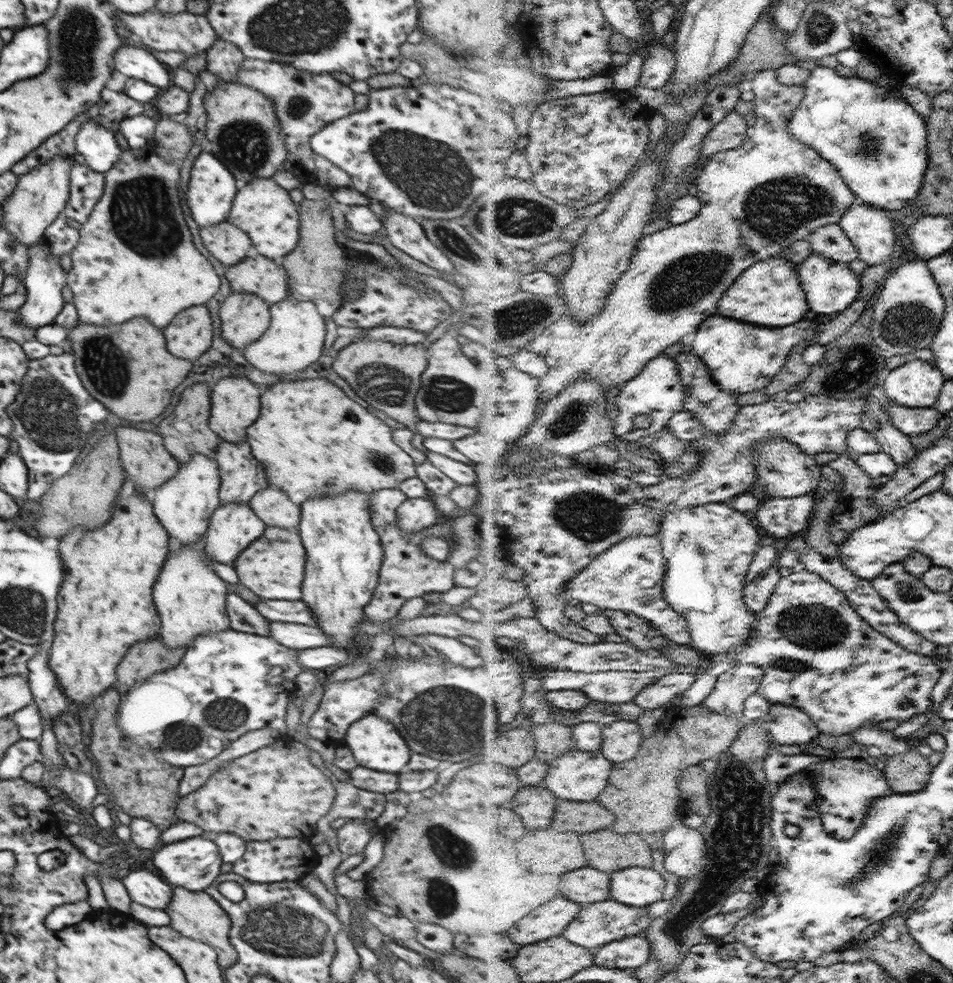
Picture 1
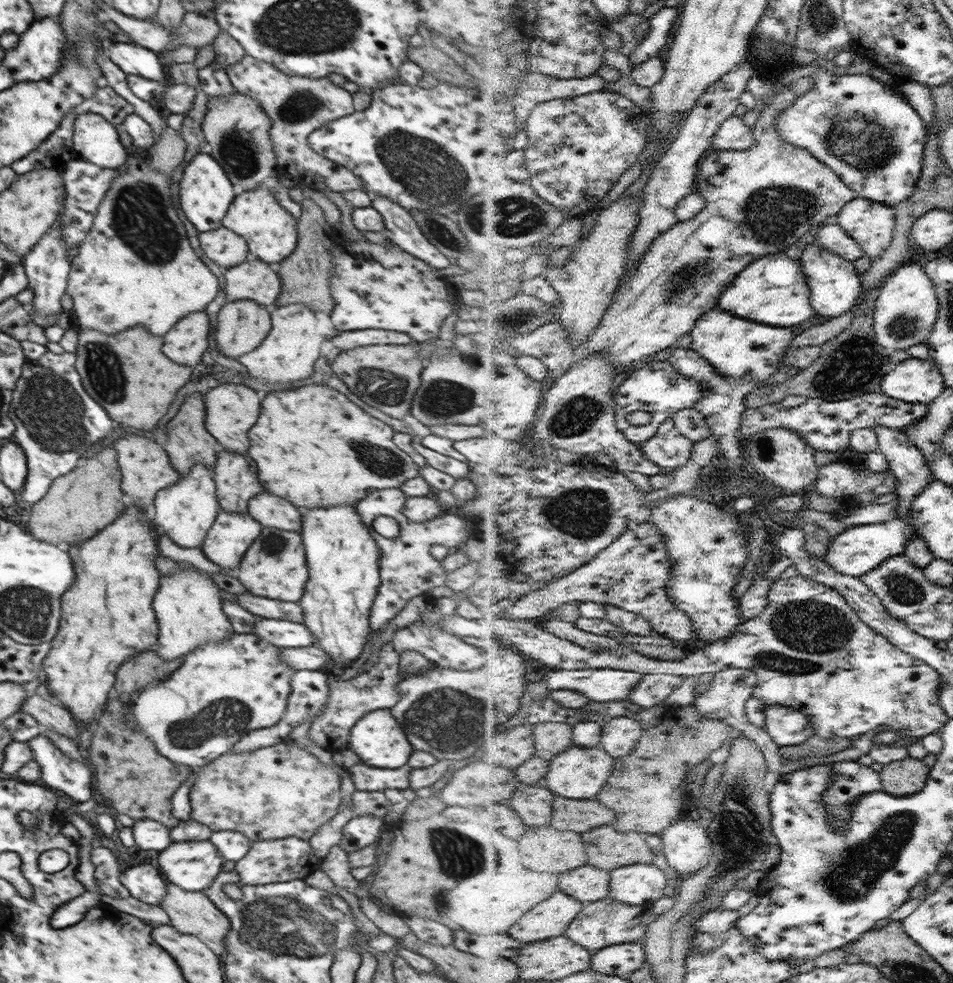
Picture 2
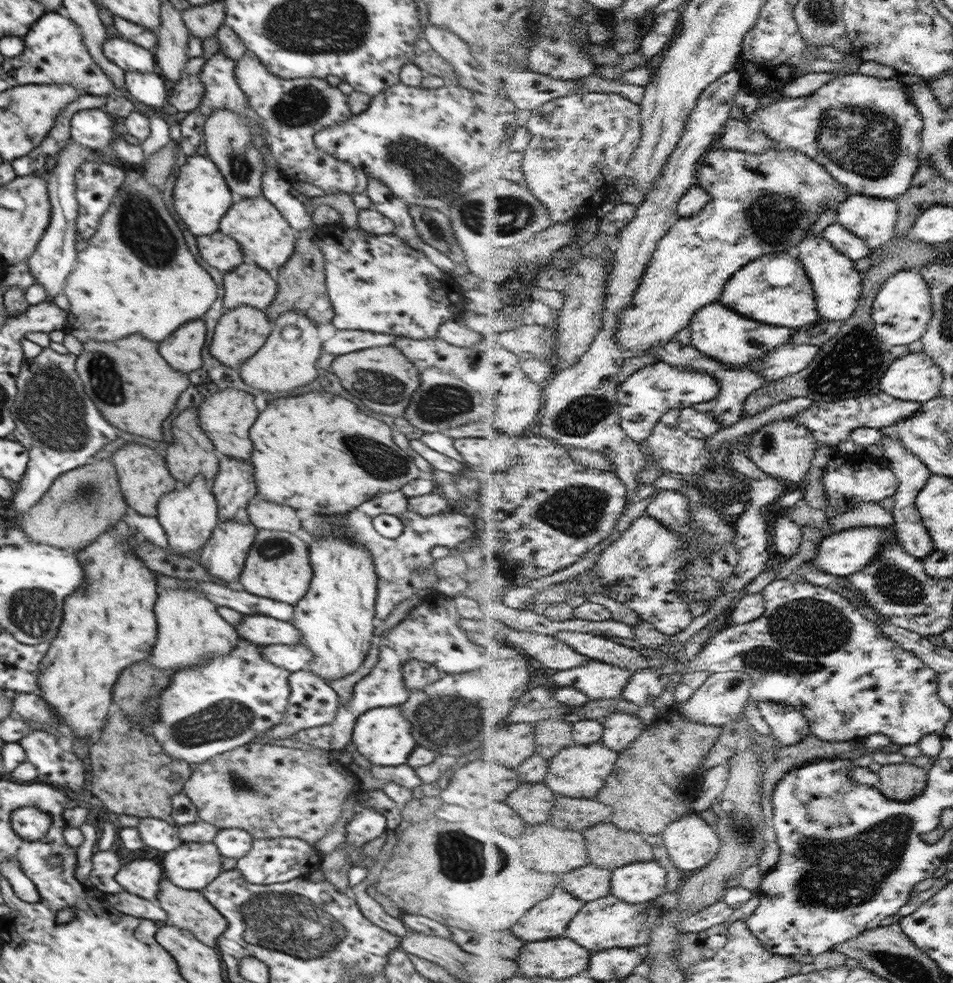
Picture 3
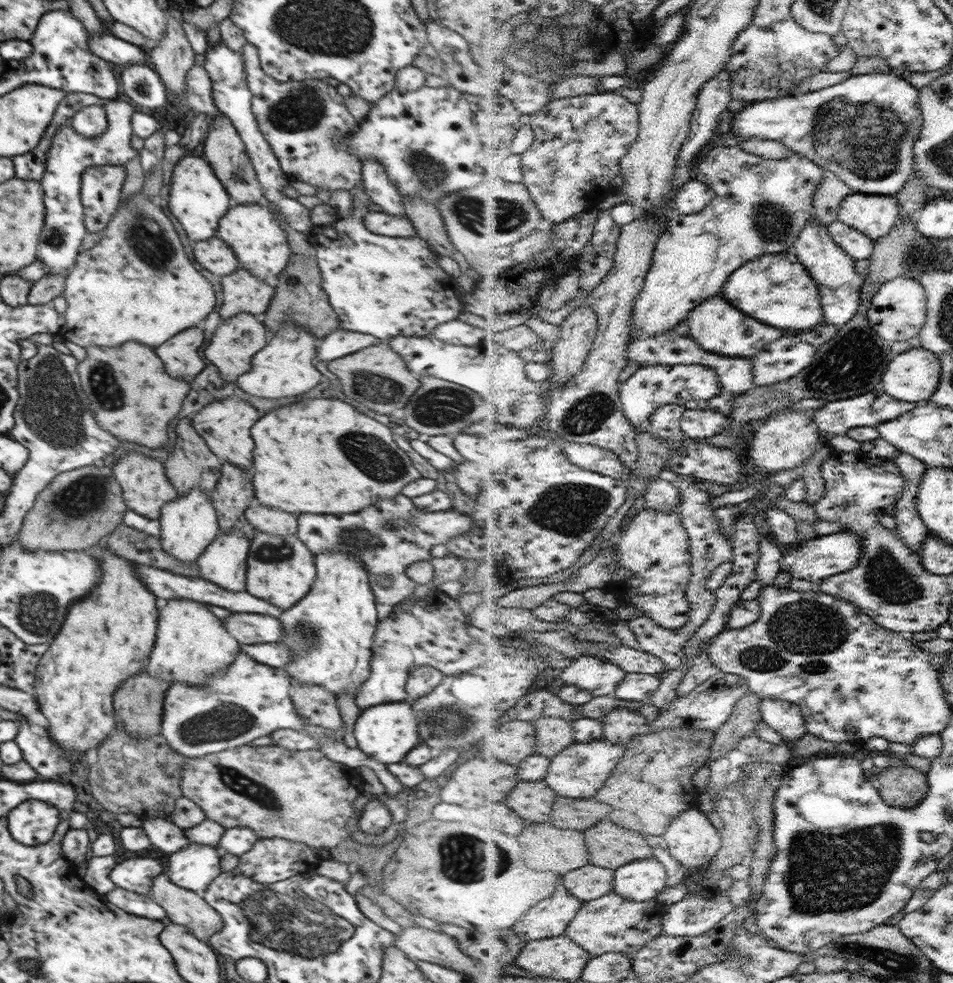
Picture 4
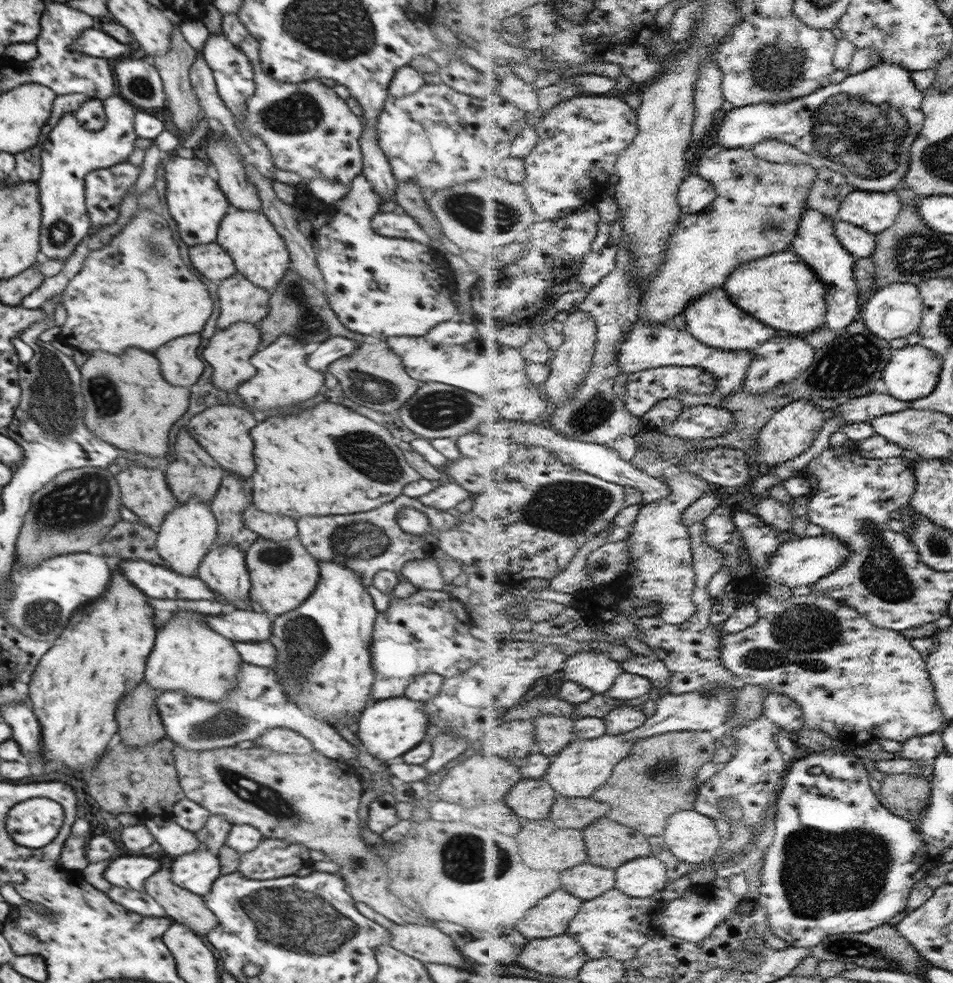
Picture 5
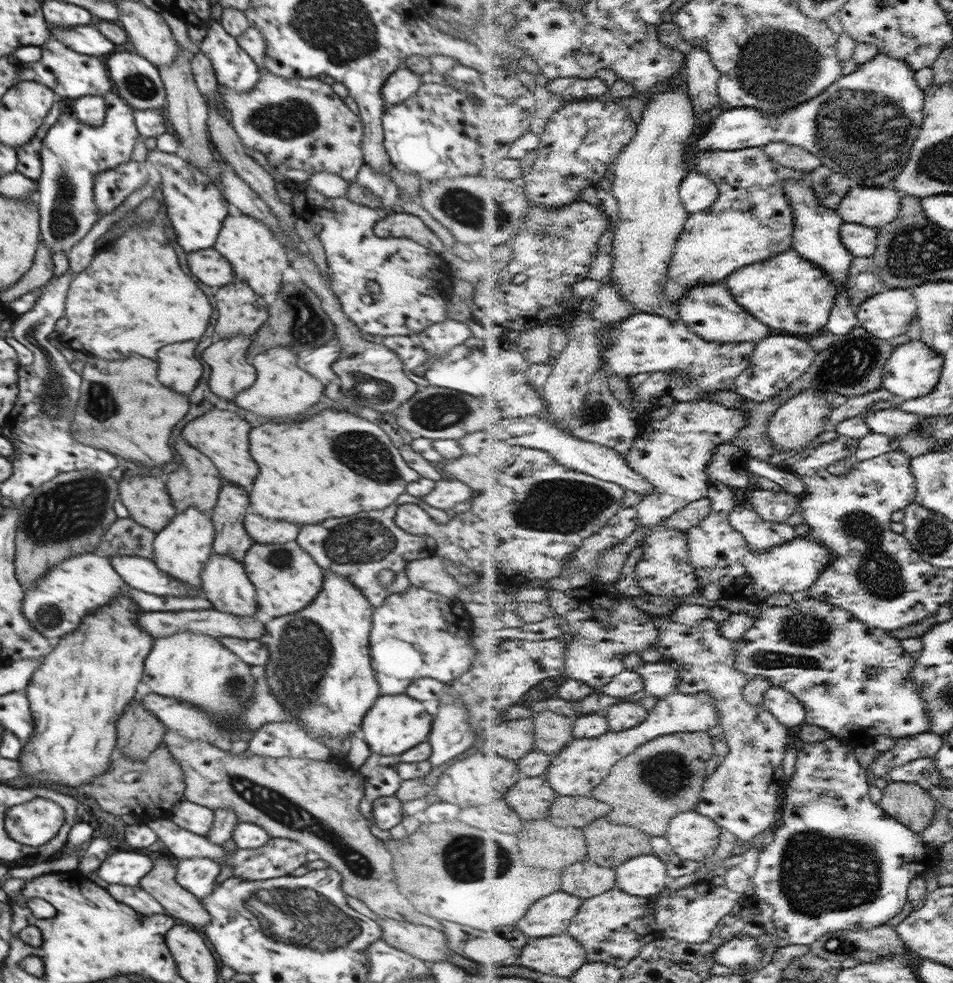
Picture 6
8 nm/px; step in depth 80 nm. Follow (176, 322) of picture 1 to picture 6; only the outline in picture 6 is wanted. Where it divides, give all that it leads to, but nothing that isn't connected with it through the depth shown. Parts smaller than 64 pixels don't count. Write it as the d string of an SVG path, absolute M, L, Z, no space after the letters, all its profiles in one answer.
M197 341L166 344L157 350L159 372L157 378L169 390L190 394L203 374L201 364L195 358Z

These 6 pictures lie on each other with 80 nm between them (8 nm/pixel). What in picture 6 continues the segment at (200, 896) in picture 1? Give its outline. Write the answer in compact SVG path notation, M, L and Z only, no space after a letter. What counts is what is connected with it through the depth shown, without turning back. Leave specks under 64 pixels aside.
M155 854L151 858L151 872L139 880L139 888L151 894L165 910L165 914L191 924L197 930L209 923L209 915L201 906L200 900L184 890L175 881L174 860L164 854Z

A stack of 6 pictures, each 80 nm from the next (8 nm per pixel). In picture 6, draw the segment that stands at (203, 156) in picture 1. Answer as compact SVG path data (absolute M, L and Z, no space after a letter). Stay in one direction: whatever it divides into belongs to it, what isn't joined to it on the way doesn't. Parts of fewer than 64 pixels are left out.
M157 149L148 151L146 159L154 166L160 176L160 191L163 195L167 216L176 234L177 244L186 254L206 249L216 241L222 220L228 215L227 203L219 197L213 183L199 172L200 168Z

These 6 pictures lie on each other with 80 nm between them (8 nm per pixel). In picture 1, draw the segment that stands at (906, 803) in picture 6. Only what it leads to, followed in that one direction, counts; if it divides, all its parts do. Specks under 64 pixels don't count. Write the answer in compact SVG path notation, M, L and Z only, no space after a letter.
M916 747L892 756L883 770L895 793L914 793L925 790L932 767L927 757L921 756Z

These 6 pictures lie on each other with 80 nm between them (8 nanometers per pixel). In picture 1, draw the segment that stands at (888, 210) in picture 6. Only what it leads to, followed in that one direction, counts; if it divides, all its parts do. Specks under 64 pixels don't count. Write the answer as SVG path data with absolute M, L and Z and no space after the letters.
M858 199L854 206L843 215L839 224L858 248L858 258L864 260L868 266L885 264L894 255L895 243L899 233L896 230L894 214L875 208L864 202L863 199Z

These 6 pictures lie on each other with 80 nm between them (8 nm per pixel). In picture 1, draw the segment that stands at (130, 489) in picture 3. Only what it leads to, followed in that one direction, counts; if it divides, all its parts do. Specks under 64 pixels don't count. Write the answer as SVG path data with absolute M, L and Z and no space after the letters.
M115 426L115 442L117 442L125 481L131 482L133 488L139 492L159 486L178 471L178 460L163 448L162 438L159 434L153 434L147 430L137 430L133 427Z

